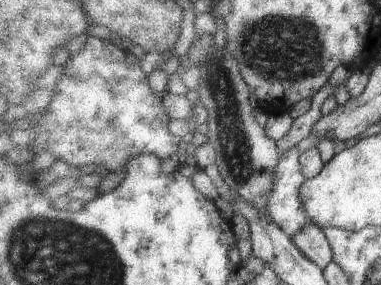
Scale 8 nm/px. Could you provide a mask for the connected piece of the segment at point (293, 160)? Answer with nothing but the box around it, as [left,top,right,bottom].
[266,147,313,237]

